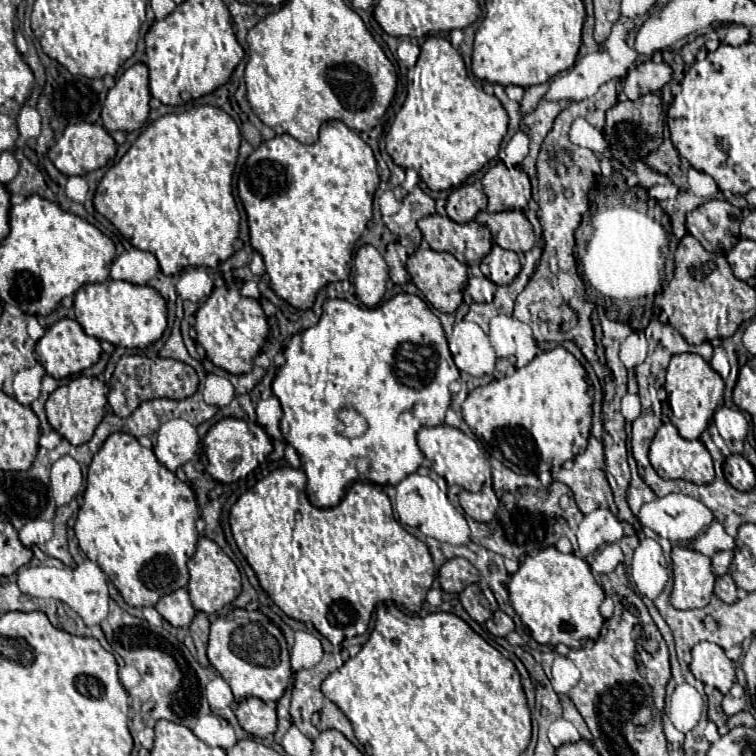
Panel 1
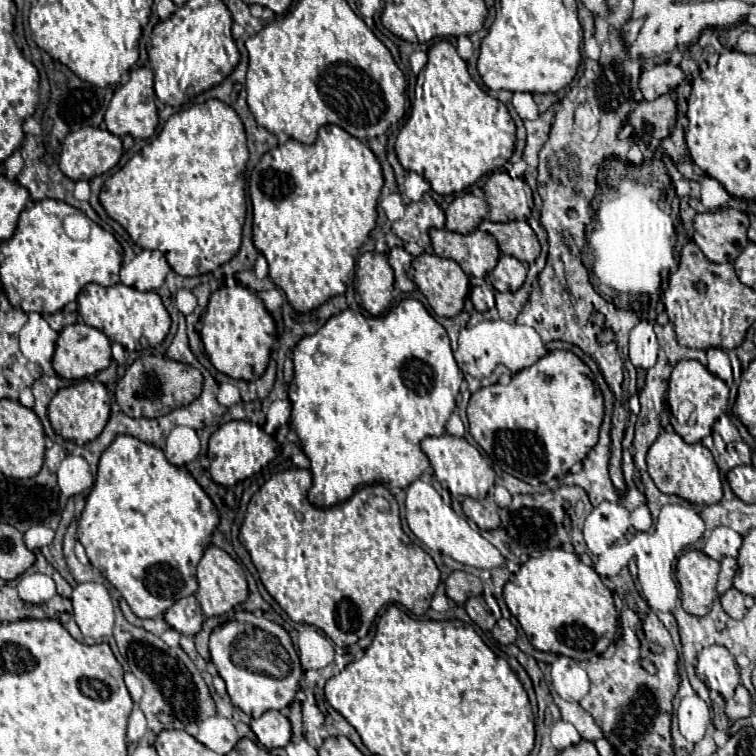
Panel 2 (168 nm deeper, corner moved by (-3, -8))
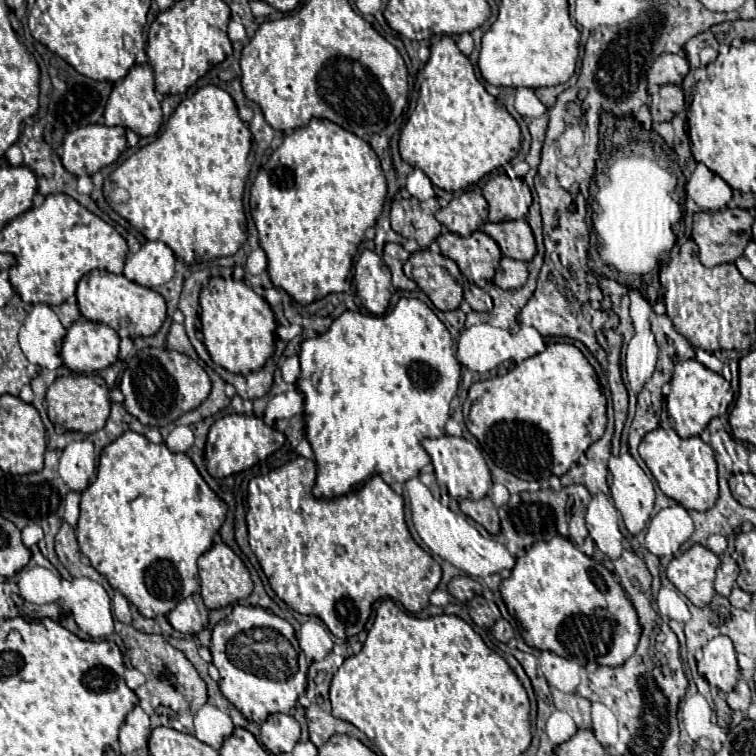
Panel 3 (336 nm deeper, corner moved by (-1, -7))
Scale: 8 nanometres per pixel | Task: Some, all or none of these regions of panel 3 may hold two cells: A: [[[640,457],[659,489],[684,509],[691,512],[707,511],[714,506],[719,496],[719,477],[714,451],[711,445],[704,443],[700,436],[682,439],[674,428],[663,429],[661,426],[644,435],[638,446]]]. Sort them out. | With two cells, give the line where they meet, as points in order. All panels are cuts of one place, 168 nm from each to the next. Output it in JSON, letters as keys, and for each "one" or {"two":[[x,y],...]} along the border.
{"A":"one"}

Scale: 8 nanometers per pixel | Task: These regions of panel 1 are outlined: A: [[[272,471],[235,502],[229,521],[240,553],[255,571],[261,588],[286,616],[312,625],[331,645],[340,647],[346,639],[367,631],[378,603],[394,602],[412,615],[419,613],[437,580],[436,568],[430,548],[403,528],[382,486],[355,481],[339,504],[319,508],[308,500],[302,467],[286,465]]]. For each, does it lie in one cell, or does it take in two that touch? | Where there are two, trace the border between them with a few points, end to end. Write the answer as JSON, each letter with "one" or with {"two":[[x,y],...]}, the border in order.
{"A":"one"}

